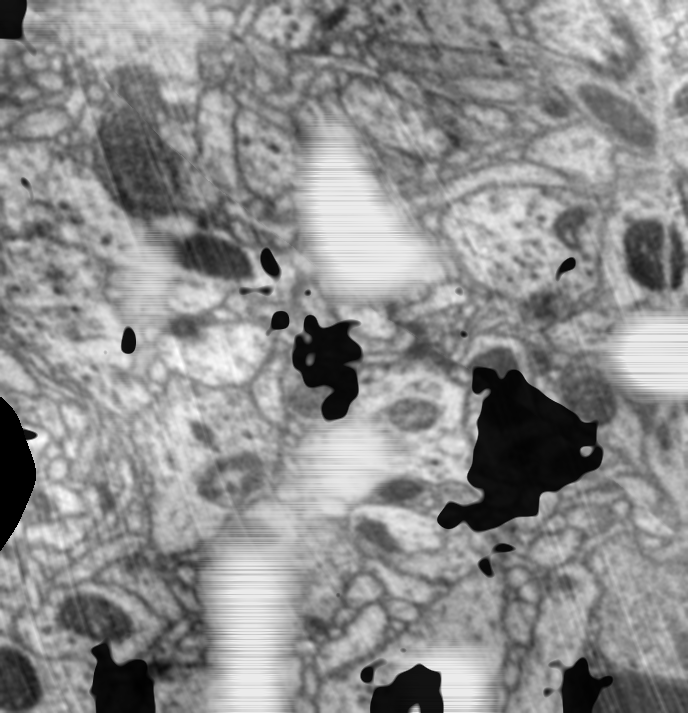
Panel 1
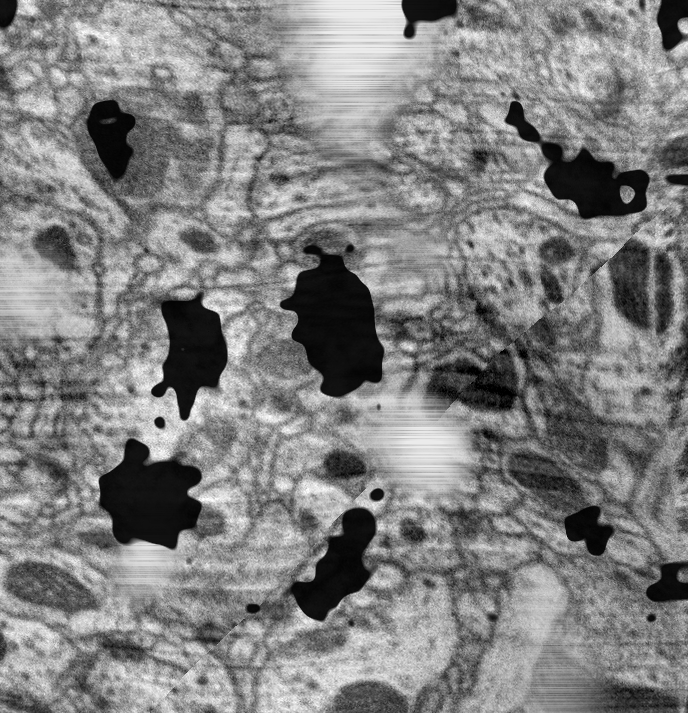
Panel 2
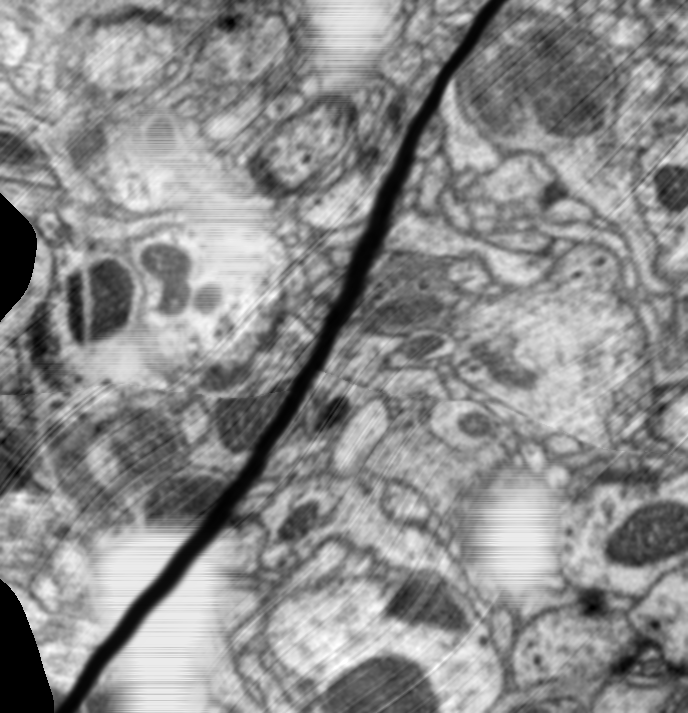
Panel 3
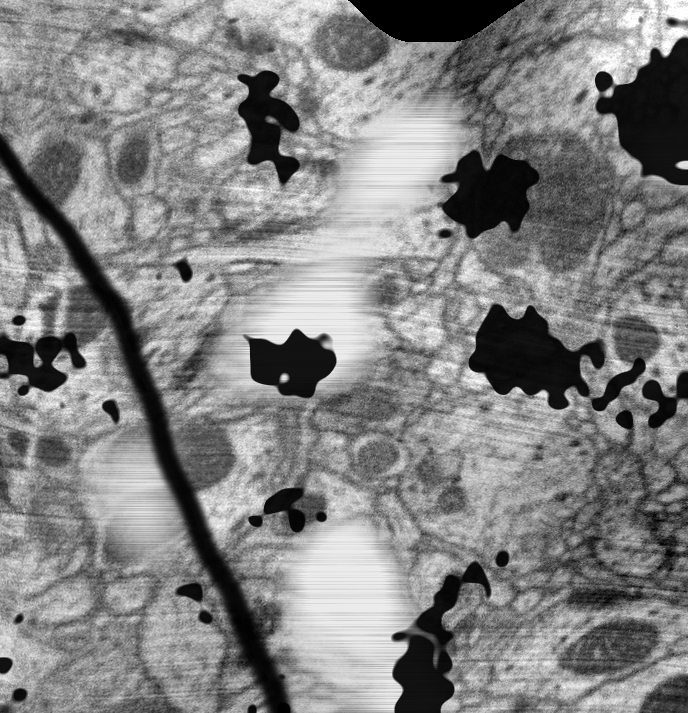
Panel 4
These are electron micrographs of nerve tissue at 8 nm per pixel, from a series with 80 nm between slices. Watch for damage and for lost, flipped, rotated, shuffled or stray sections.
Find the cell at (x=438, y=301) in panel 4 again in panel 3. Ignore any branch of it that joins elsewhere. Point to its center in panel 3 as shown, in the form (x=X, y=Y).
(x=427, y=236)

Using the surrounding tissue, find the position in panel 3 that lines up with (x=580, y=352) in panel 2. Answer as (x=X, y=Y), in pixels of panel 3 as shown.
(x=174, y=379)

